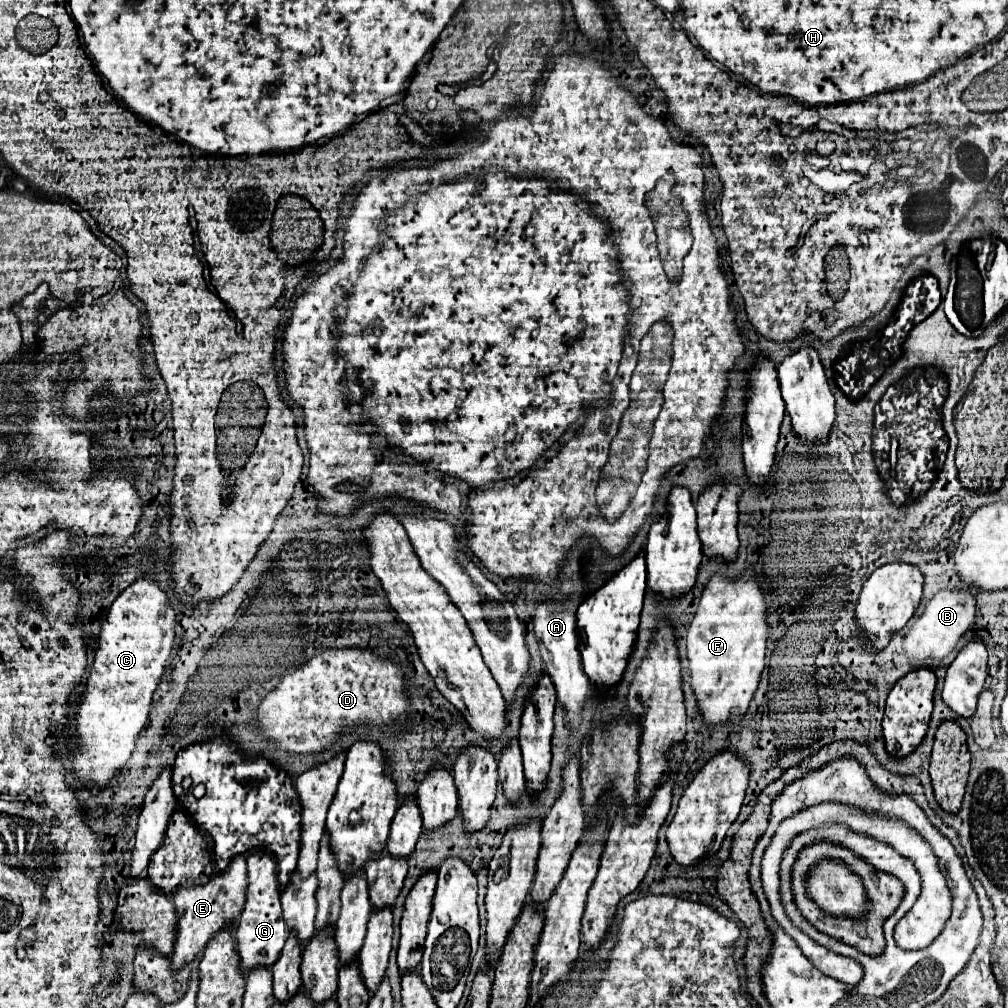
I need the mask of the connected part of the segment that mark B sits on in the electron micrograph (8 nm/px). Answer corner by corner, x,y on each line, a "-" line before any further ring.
943,588
939,590
927,604
925,612
919,616
919,620
911,626
911,630
905,636
905,652
909,656
911,662
917,660
939,660
945,658
955,644
959,642
959,638
969,630
969,626
973,624
973,616
975,616
975,594
973,590
951,590
951,588

